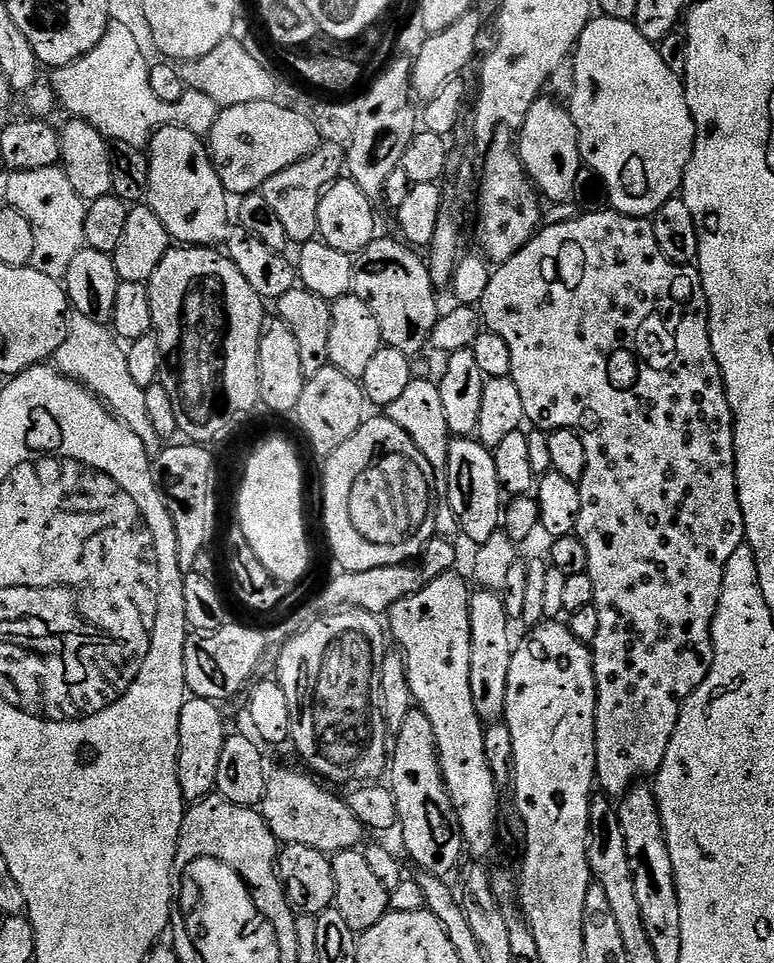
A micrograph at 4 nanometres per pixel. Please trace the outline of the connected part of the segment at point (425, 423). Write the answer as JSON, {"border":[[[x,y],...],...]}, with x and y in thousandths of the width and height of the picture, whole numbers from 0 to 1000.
{"border":[[[534,393],[530,401],[525,401],[523,407],[510,417],[504,417],[499,431],[503,436],[508,436],[514,442],[519,442],[519,447],[525,447],[525,451],[530,451],[535,463],[540,463],[540,467],[545,467],[545,476],[550,476],[550,480],[556,480],[561,515],[567,520],[563,523],[563,557],[568,559],[593,558],[596,550],[587,538],[587,530],[581,530],[581,521],[578,519],[579,472],[587,454],[581,442],[576,439],[576,429],[567,398],[562,394],[543,395],[543,393]]]}

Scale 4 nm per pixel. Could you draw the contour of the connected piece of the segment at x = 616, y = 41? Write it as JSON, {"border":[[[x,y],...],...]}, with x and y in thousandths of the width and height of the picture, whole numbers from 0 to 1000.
{"border":[[[771,16],[769,19],[760,22],[760,25],[752,31],[749,36],[749,42],[744,46],[742,51],[742,59],[739,60],[742,64],[742,98],[736,101],[736,115],[739,121],[742,123],[742,131],[747,135],[747,143],[749,144],[749,164],[751,167],[758,173],[767,175],[773,181],[778,181],[778,185],[783,189],[786,194],[786,200],[788,201],[788,213],[795,219],[804,221],[806,224],[824,224],[828,226],[841,226],[848,223],[848,219],[851,218],[855,214],[860,214],[860,210],[866,210],[870,206],[882,196],[884,193],[884,182],[886,181],[886,172],[891,168],[894,163],[894,157],[899,151],[899,128],[894,121],[894,115],[891,110],[886,106],[886,98],[884,97],[884,84],[880,80],[871,77],[871,73],[866,73],[866,69],[860,69],[860,64],[855,64],[855,56],[853,55],[851,49],[844,43],[836,42],[833,37],[820,27],[820,24],[815,21],[795,21],[787,17]]]}

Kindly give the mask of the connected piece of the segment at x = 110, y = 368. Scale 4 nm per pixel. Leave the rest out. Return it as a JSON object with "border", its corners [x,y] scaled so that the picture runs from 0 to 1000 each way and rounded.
{"border":[[[97,323],[89,327],[85,351],[80,359],[75,359],[70,378],[83,389],[102,396],[128,411],[145,430],[182,455],[194,476],[200,476],[208,469],[212,458],[195,440],[194,430],[190,429],[187,403],[178,401],[171,391],[164,364],[138,337],[121,334],[105,324]]]}

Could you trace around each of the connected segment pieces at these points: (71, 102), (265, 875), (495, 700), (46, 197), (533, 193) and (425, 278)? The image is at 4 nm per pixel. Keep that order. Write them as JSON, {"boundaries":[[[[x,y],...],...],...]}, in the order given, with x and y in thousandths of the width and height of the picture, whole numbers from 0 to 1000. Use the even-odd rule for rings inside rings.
{"boundaries":[[[[145,23],[132,44],[127,44],[116,56],[101,60],[101,64],[90,64],[90,69],[71,72],[65,86],[76,111],[84,112],[89,121],[121,131],[141,147],[168,147],[168,152],[190,155],[198,137],[214,131],[230,131],[252,141],[267,142],[282,119],[276,102],[243,93],[230,106],[209,106],[209,102],[194,93],[191,72],[178,48],[171,45],[167,29]]],[[[283,825],[252,832],[238,845],[227,893],[295,897],[300,908],[313,910],[313,922],[336,931],[337,943],[351,945],[351,942],[373,942],[367,922],[362,919],[359,873],[331,839],[314,839]],[[326,868],[333,872],[326,872]]],[[[615,613],[605,624],[607,629],[607,725],[612,725],[612,737],[623,750],[641,750],[650,745],[654,721],[659,708],[659,687],[664,676],[664,664],[656,657],[659,645],[654,638],[650,618],[645,615]]],[[[81,173],[16,179],[12,184],[9,211],[22,216],[39,231],[39,239],[44,239],[44,264],[39,276],[59,285],[59,289],[81,292],[90,280],[90,272],[96,272],[96,264],[111,256],[109,244],[114,212],[101,197],[90,193],[90,185],[85,185]]],[[[660,136],[642,137],[627,158],[630,159],[625,162],[625,180],[620,183],[620,221],[615,224],[615,249],[620,252],[619,261],[637,275],[645,276],[691,247],[700,233],[700,205],[682,184],[677,169],[672,167],[672,156]]],[[[487,247],[457,270],[457,293],[453,306],[468,309],[488,330],[492,354],[528,372],[554,360],[561,339],[568,333],[571,320],[563,317],[566,300],[558,295],[549,267],[521,248]]]]}

